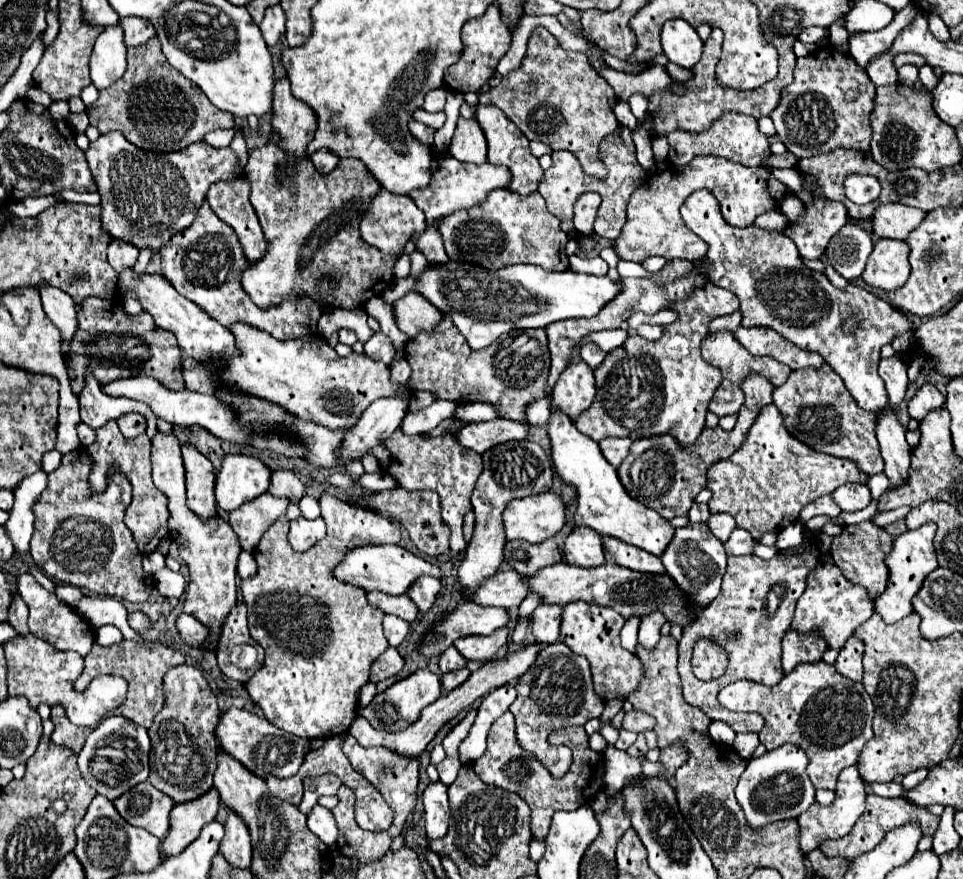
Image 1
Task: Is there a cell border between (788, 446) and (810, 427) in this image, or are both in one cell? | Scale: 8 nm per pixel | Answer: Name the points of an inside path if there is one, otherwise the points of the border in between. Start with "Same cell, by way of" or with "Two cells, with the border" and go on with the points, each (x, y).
Two cells, with the border (772, 403), (783, 417), (785, 430), (788, 430), (793, 438), (800, 440), (803, 444), (817, 452), (836, 456), (837, 458), (846, 458), (853, 462)

